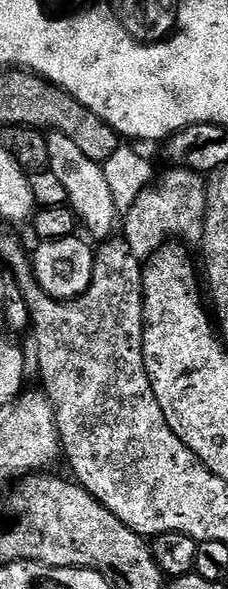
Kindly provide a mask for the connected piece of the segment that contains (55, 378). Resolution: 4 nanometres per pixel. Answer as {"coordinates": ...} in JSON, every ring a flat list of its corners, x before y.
{"coordinates":[[109,238,104,241,105,244,100,249,96,249,93,258,93,276,90,278,88,288,81,296,76,296,73,300,54,300,52,296,45,295,40,288,30,286,25,292,25,308,29,311,29,320,33,323,33,348,37,351,37,372,41,375,40,387,43,389,43,395,49,400,49,405,53,408,53,421,57,424,57,436,61,439,61,450,64,460,66,459,72,472,74,481,86,489,105,509,115,514,123,524,131,528,133,532,149,538,149,526,141,526,145,522,145,516,133,514,133,512,143,512,137,504,125,504,123,502,123,450,129,442,132,435,132,406,138,407,151,405,154,402,153,390,149,387,149,375,145,372,145,359,141,353,141,330,143,327,143,301,141,298,141,273,139,271,138,259,134,258,129,252,129,247,124,239,113,240]]}

